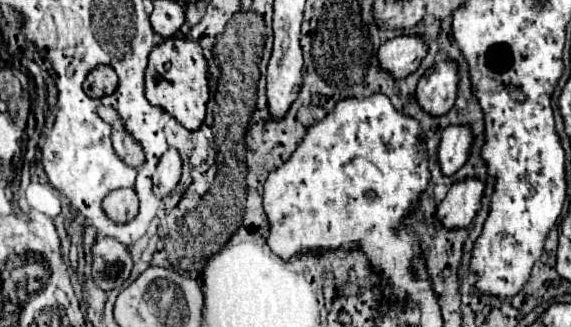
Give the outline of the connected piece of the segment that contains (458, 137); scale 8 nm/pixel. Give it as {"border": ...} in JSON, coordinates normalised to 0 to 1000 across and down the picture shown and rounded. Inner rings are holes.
{"border":[[[786,382],[776,394],[769,443],[769,492],[779,535],[793,535],[807,517],[821,480],[821,456],[832,431],[825,382]]]}

